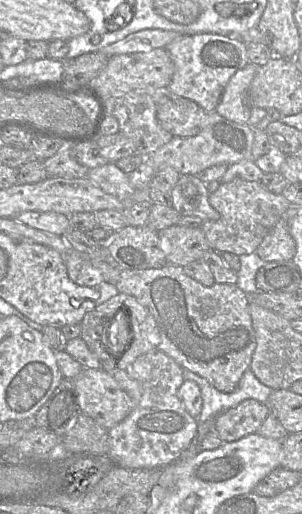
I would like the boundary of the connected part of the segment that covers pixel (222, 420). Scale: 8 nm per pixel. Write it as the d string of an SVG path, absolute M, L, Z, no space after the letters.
M246 399L215 418L214 431L223 442L237 441L259 428L271 412L267 403Z

